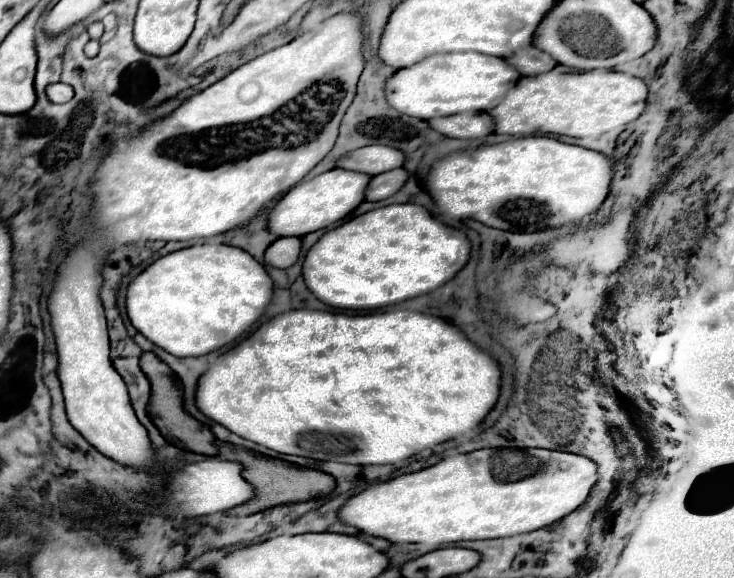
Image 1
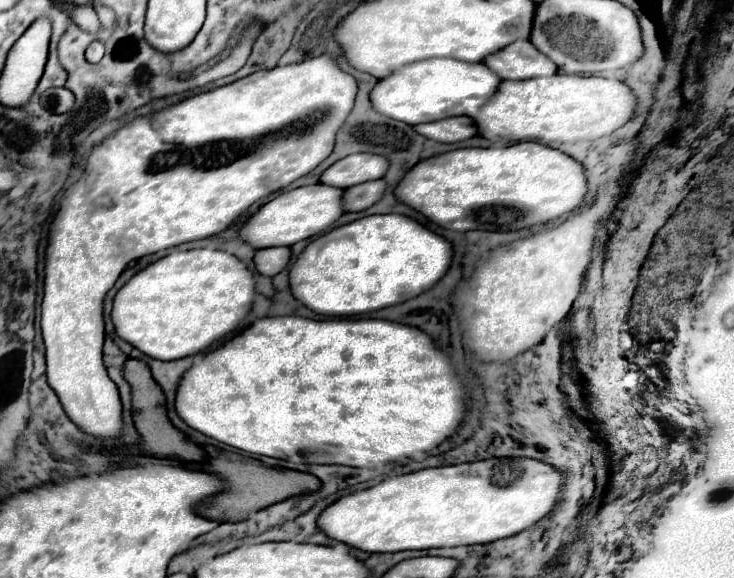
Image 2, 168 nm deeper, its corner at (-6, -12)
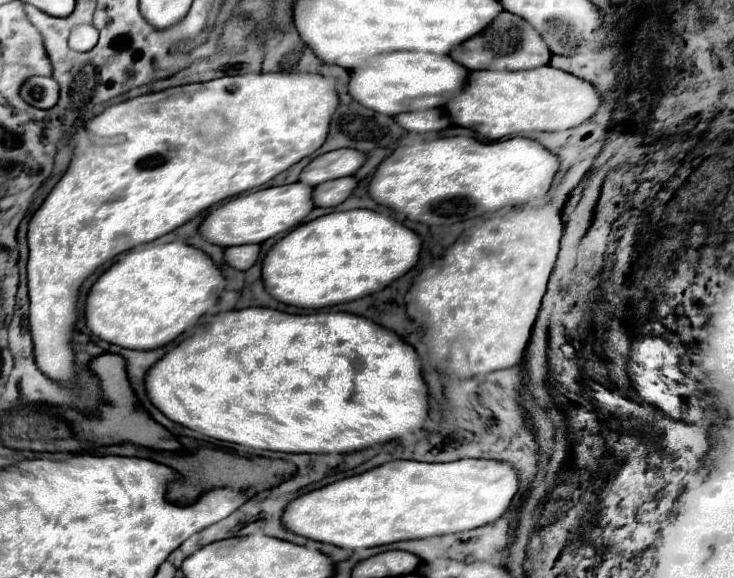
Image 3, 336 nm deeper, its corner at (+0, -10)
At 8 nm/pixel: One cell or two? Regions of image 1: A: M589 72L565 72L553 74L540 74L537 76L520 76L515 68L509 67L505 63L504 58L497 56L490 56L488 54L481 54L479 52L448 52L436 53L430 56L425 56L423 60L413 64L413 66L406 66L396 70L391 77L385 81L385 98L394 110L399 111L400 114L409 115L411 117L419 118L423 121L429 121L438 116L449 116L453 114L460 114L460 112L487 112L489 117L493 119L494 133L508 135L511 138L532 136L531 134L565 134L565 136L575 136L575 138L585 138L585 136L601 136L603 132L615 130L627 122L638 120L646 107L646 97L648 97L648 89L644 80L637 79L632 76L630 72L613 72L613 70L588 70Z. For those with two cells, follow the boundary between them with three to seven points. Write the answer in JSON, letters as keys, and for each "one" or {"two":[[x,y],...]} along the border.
{"A":{"two":[[520,76],[508,90],[495,99],[484,111]]}}

